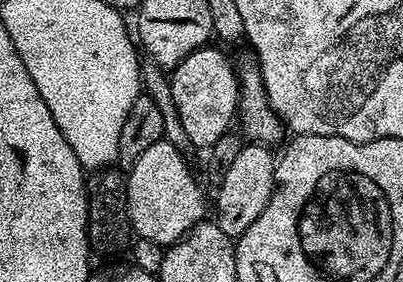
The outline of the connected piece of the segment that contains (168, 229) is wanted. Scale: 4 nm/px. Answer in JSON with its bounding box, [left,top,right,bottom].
[126,139,207,246]

